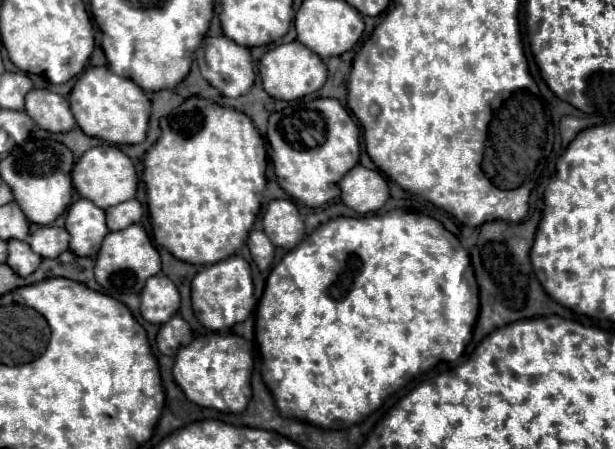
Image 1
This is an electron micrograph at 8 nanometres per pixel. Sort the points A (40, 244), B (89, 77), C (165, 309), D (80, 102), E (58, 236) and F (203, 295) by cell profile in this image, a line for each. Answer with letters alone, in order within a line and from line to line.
A E
B D
C
F

